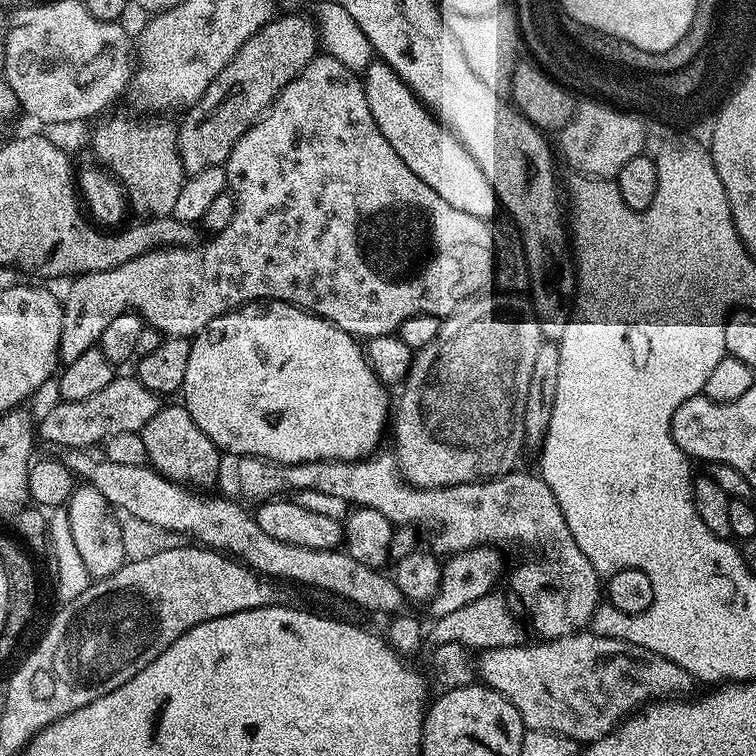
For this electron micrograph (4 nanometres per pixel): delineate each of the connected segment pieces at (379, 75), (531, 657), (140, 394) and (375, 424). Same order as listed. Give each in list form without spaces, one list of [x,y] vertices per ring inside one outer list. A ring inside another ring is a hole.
[[[370,63],[362,73],[362,83],[366,94],[366,106],[370,106],[370,114],[374,114],[374,122],[378,122],[378,130],[382,130],[382,138],[390,142],[394,154],[398,154],[398,158],[402,158],[402,162],[406,162],[406,166],[410,166],[410,170],[414,170],[414,174],[418,174],[418,178],[422,178],[422,182],[426,182],[426,186],[434,190],[434,194],[439,194],[446,202],[450,202],[450,206],[463,210],[465,214],[474,214],[474,218],[479,220],[491,221],[492,215],[498,212],[494,188],[490,186],[490,182],[486,182],[486,174],[482,174],[478,162],[470,158],[466,146],[462,146],[460,139],[425,108],[424,103],[409,90],[402,78],[398,78],[398,74],[389,64]]]
[[[593,630],[575,632],[573,636],[560,636],[557,640],[545,640],[536,644],[519,642],[505,648],[489,648],[478,656],[478,676],[483,683],[502,694],[520,711],[525,729],[534,732],[553,732],[579,742],[591,744],[610,734],[622,721],[641,706],[657,700],[684,698],[694,687],[692,675],[682,666],[638,646],[626,642],[619,635],[599,636]]]
[[[117,375],[110,382],[110,386],[105,386],[102,390],[98,390],[98,394],[94,394],[91,398],[82,398],[81,400],[60,400],[56,405],[38,420],[38,436],[45,440],[48,444],[53,444],[59,450],[67,450],[70,448],[91,449],[91,444],[96,446],[103,445],[104,441],[109,440],[114,434],[130,434],[131,432],[143,433],[146,422],[150,422],[150,418],[154,418],[154,414],[162,407],[162,400],[157,393],[150,391],[147,386],[135,375],[128,376]]]
[[[266,300],[214,318],[194,337],[182,404],[221,453],[233,452],[236,458],[260,456],[276,464],[309,464],[315,460],[362,460],[377,451],[384,427],[390,424],[387,391],[368,365],[357,337],[297,304]]]

